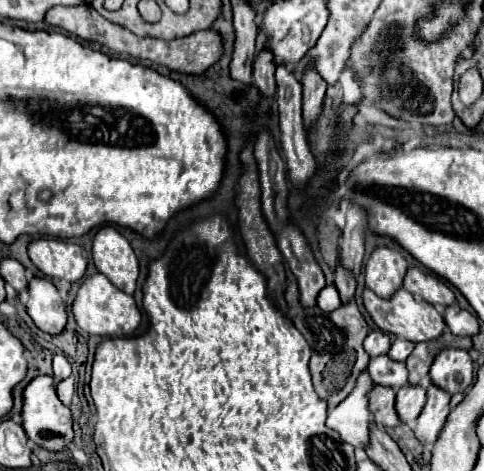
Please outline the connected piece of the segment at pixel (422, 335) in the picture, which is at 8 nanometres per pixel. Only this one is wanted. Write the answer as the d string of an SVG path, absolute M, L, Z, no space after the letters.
M365 288L363 290L363 304L369 312L369 316L373 318L373 322L383 330L383 332L391 332L399 338L411 340L411 342L427 342L433 340L437 336L441 336L445 322L443 316L437 312L435 306L427 304L425 300L419 302L415 300L415 296L411 292L407 292L405 288L399 288L391 298L379 298L373 290Z

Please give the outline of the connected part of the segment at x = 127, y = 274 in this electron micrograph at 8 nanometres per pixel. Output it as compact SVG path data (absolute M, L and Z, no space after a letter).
M103 226L95 234L93 262L117 288L127 294L135 292L139 262L129 240L115 226Z

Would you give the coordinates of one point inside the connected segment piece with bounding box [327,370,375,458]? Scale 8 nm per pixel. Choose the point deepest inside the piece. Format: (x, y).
(351, 418)

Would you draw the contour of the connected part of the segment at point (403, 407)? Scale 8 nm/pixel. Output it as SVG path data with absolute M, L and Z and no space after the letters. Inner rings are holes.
M403 386L397 392L397 414L401 422L415 420L425 406L425 388L421 386Z

